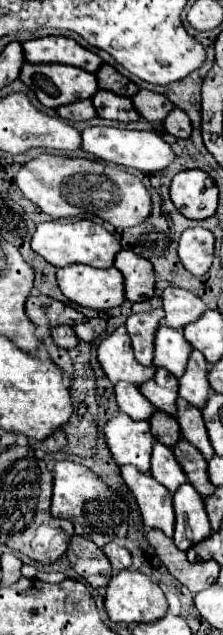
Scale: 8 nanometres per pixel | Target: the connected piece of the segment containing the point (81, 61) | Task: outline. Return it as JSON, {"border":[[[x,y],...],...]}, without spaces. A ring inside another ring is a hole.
{"border":[[[44,36],[28,40],[22,44],[24,56],[32,64],[70,64],[88,72],[96,72],[102,64],[102,58],[94,52],[82,48],[78,42],[66,36]]]}

